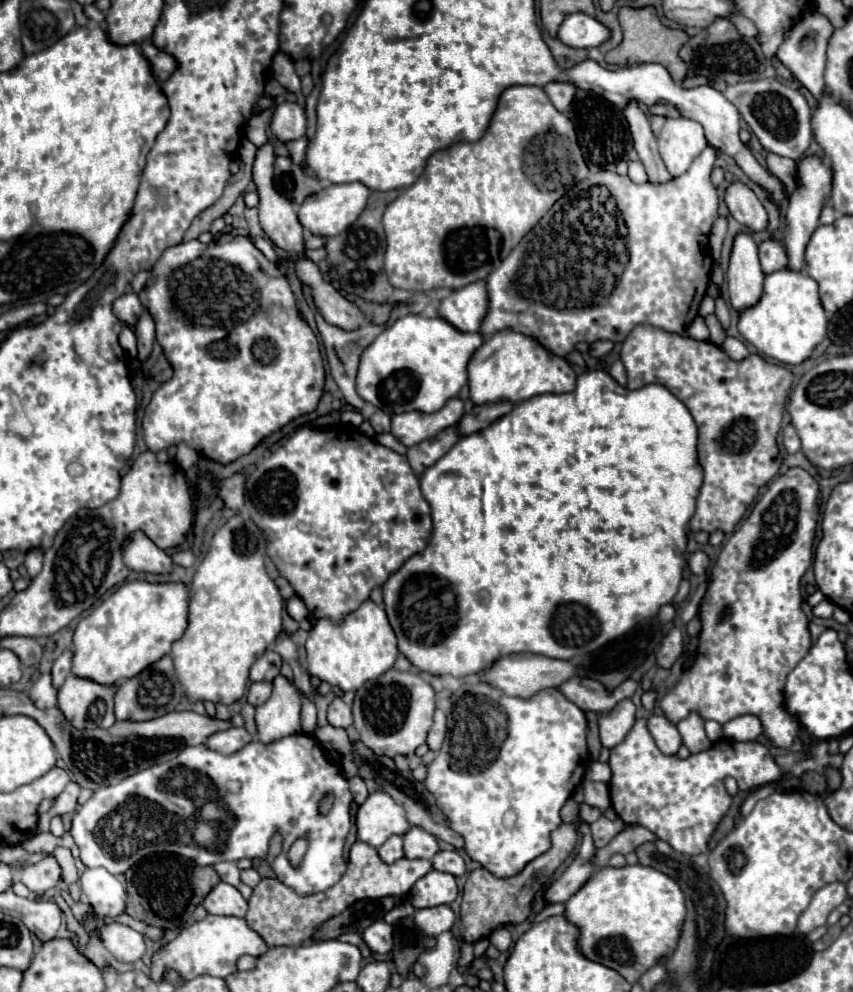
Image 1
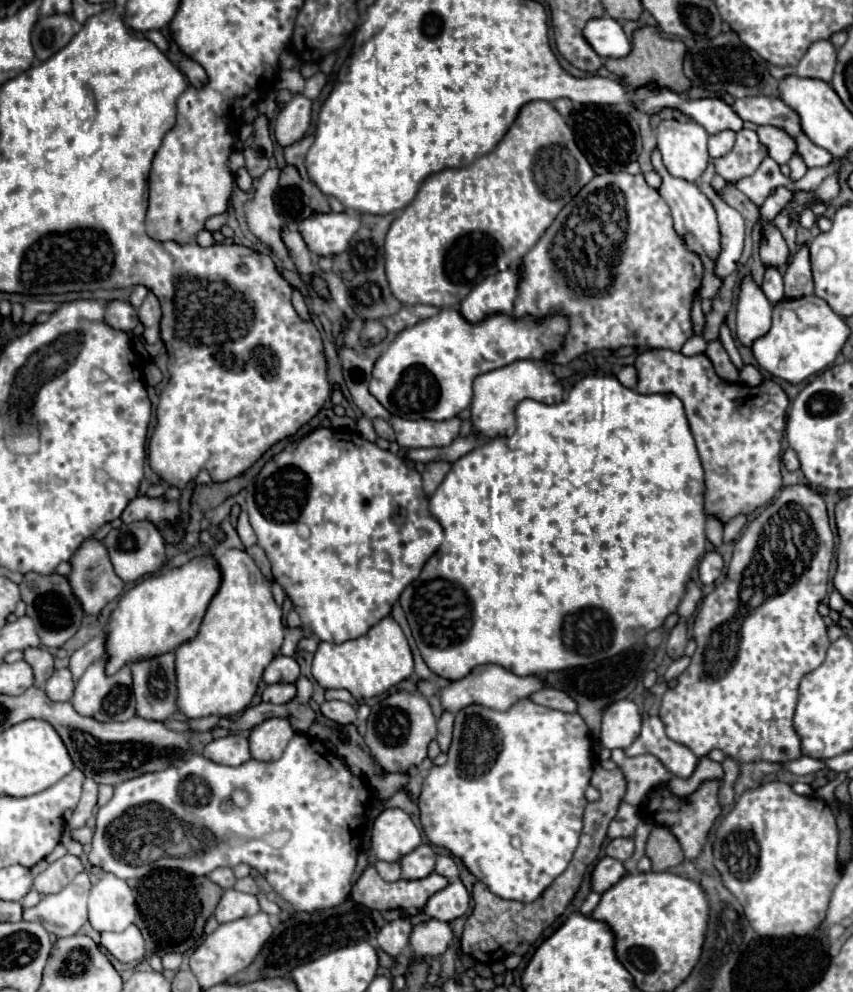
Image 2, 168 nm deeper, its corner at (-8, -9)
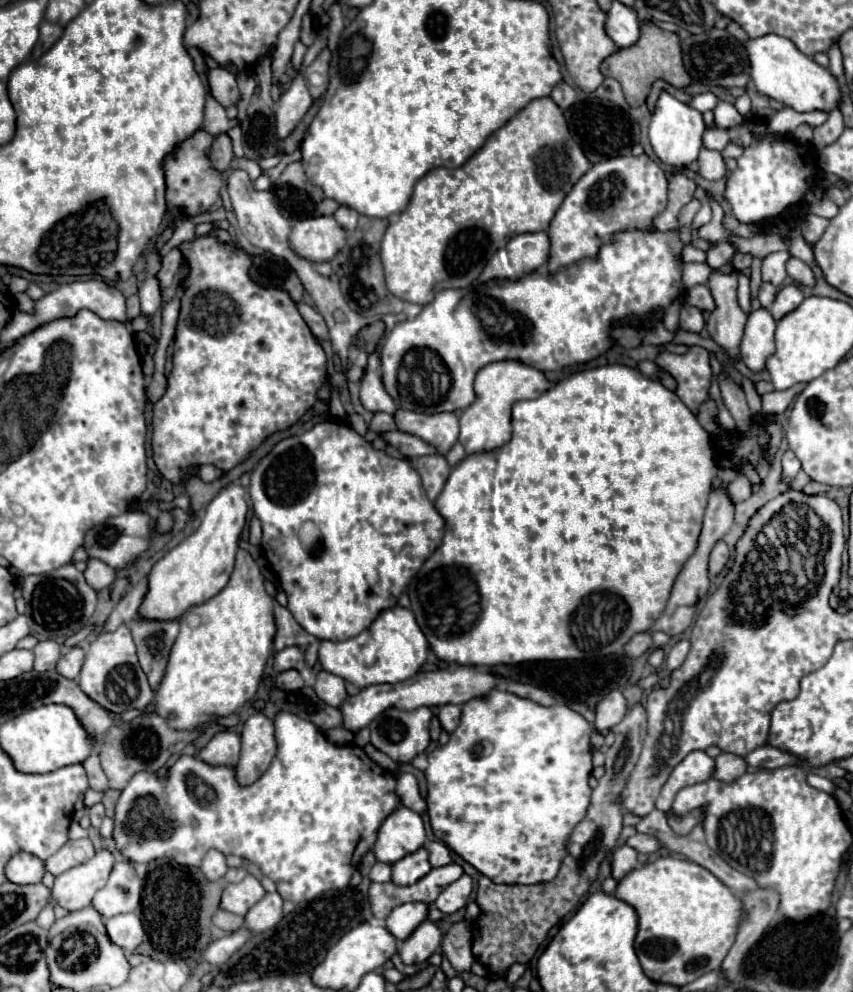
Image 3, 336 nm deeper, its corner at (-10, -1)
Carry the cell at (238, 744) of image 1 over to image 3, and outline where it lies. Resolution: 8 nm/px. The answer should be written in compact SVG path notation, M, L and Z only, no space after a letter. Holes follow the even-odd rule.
M234 731L216 733L206 747L200 749L198 757L212 765L236 765L240 759L242 739Z

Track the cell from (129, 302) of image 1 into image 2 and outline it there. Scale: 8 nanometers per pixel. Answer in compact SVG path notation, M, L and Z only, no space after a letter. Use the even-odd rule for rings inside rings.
M110 301L106 305L106 325L118 331L132 331L138 325L138 311L126 301Z

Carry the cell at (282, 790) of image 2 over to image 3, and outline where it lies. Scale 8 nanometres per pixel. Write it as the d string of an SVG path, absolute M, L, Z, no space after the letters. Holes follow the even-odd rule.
M278 713L274 727L278 753L266 773L252 785L238 783L236 767L210 765L194 755L180 755L164 777L152 771L138 771L114 807L112 837L116 849L134 863L168 857L186 867L200 867L210 849L224 855L234 853L256 863L262 873L276 883L280 897L292 903L312 901L324 891L344 889L362 855L374 845L376 831L384 817L400 805L394 793L396 777L374 763L364 749L330 743L310 721L294 713Z

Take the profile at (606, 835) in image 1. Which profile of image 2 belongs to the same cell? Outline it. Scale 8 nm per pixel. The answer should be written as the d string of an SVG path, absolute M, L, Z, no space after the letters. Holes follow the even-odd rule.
M614 839L606 847L606 853L618 861L626 861L634 853L634 839Z

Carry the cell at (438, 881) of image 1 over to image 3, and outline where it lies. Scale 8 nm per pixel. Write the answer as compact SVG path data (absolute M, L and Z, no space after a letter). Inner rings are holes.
M462 875L460 879L456 879L454 883L450 883L440 897L434 901L434 905L442 911L442 913L456 913L458 909L468 905L472 893L472 879L468 875Z

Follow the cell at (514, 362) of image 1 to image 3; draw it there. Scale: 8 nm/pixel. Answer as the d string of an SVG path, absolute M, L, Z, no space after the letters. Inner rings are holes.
M496 361L492 365L482 367L474 381L474 391L478 399L460 417L460 441L466 453L470 455L476 451L496 449L496 445L504 445L512 435L510 425L512 403L520 399L536 399L550 387L552 383L544 377L542 371L532 369L522 361Z

